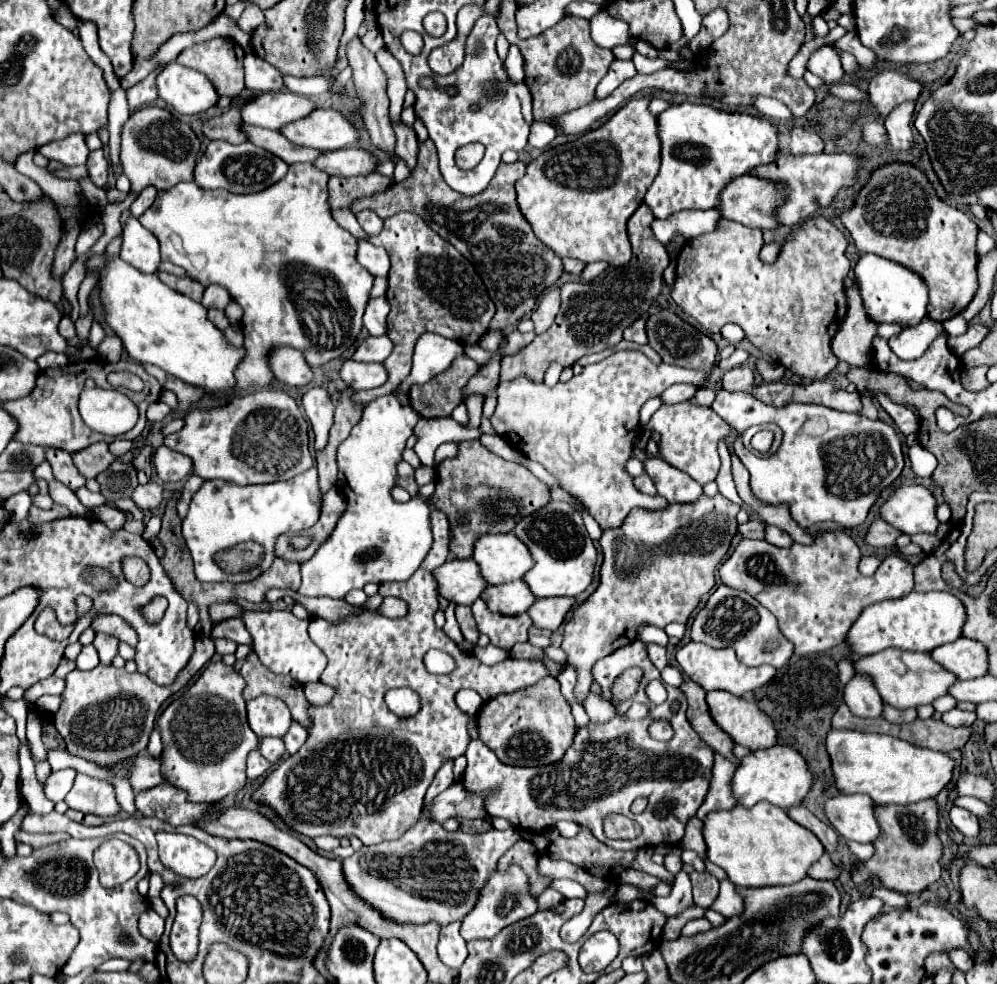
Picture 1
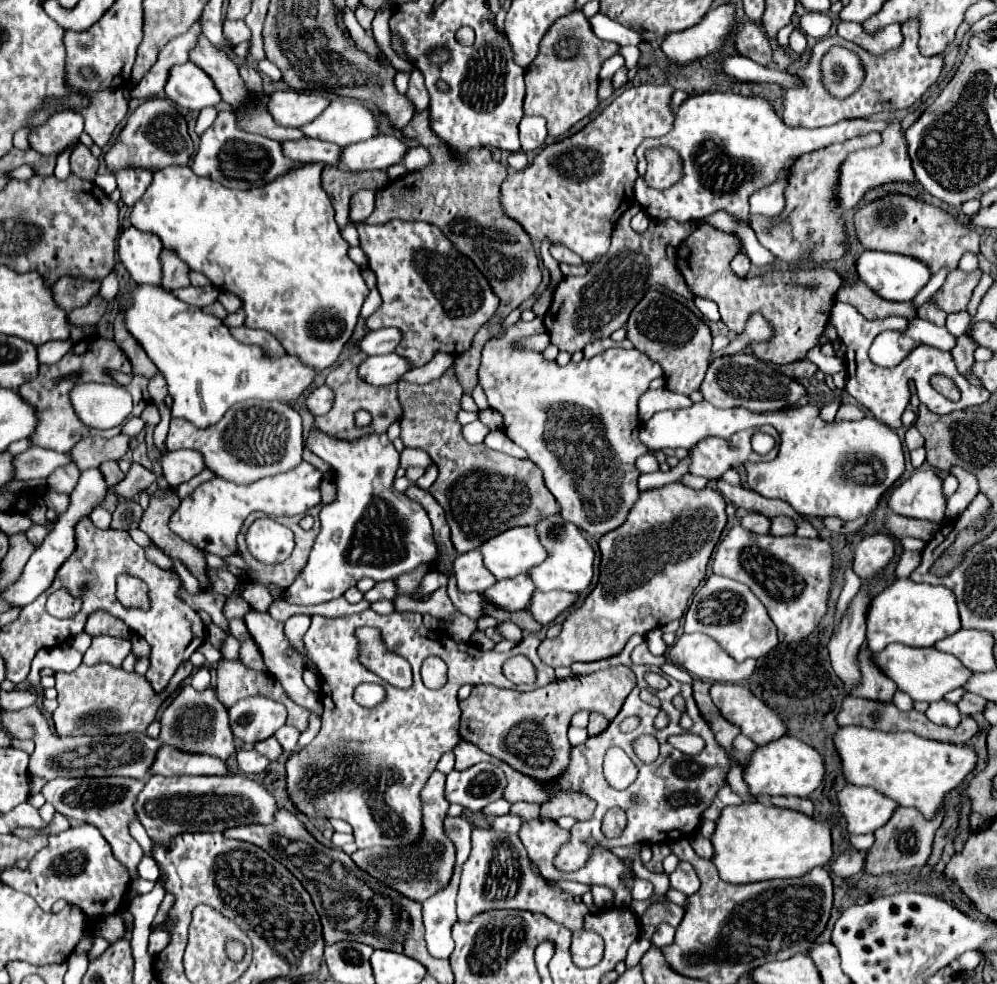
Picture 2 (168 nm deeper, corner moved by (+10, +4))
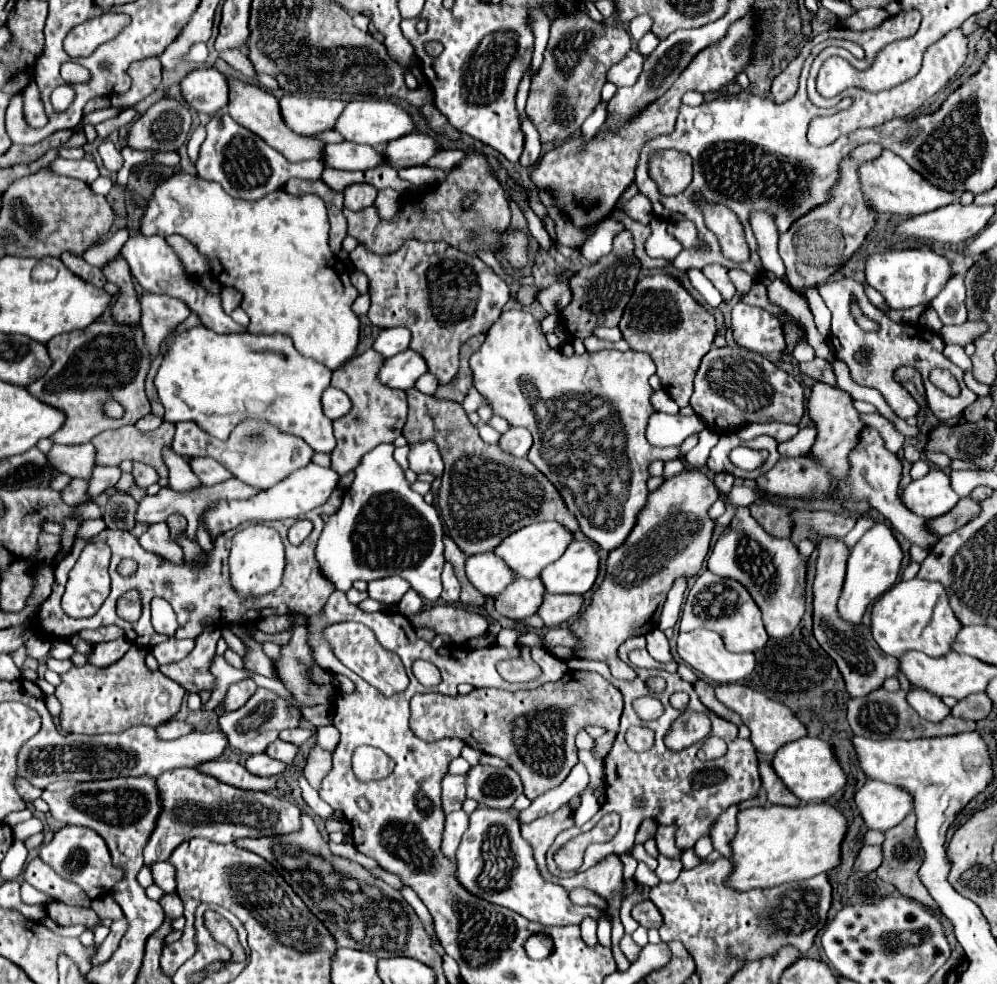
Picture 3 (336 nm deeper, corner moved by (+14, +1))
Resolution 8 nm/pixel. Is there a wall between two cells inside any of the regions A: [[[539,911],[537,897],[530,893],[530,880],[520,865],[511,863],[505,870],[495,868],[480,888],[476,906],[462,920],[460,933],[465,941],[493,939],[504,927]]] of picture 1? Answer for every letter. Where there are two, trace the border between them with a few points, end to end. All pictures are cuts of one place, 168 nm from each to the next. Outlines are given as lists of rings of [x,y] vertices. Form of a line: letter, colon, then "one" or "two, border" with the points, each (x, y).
A: one

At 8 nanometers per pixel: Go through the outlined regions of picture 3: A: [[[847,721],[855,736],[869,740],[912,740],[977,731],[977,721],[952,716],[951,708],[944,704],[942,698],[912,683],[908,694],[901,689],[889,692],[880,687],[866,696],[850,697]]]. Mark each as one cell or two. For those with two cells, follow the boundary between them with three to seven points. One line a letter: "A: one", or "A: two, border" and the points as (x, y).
A: two, border (907, 694), (905, 696), (907, 703), (926, 720), (939, 721), (950, 714)

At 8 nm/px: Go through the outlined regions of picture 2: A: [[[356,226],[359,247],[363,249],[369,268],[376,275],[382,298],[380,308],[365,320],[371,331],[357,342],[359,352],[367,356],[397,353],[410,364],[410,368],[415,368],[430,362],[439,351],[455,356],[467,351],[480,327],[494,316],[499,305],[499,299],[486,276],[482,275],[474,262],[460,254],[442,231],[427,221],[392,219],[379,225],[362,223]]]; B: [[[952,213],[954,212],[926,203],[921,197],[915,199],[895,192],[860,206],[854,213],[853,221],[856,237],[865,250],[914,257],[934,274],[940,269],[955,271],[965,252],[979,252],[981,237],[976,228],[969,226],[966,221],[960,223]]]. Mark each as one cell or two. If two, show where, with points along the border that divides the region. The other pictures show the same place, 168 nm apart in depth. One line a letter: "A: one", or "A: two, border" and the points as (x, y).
A: two, border (371, 330), (386, 326), (395, 327), (401, 333), (401, 337), (393, 352)
B: one

